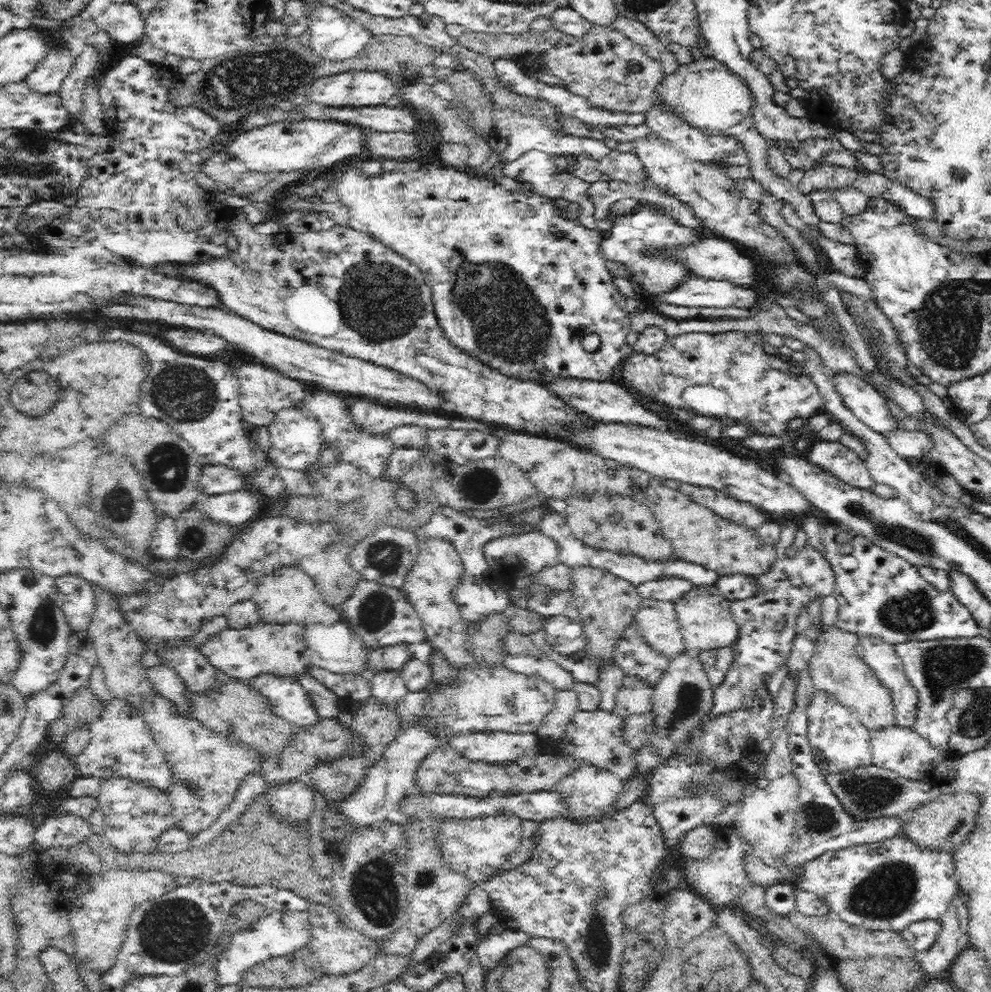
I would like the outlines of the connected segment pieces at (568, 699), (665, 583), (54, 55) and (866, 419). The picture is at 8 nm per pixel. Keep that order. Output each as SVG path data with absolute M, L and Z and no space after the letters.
M572 690L555 691L554 706L544 716L535 734L547 740L561 738L568 725L572 723L572 716L578 710L580 710L580 704L576 692Z
M670 577L659 581L639 584L638 595L644 599L656 599L661 601L677 601L689 592L698 588L693 582L683 578Z
M53 46L48 56L25 78L24 84L36 95L58 95L72 64L68 48Z
M838 372L831 373L831 380L844 405L872 430L882 433L897 428L887 410L887 400L865 376Z

